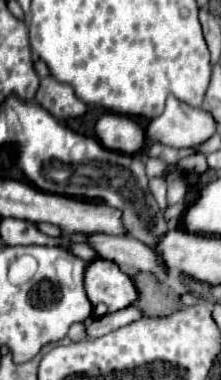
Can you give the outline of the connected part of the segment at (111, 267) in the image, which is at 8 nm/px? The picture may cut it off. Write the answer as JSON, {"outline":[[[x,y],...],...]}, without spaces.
{"outline":[[[107,259],[89,263],[85,273],[85,289],[89,301],[93,303],[95,319],[121,311],[139,299],[135,281]]]}

